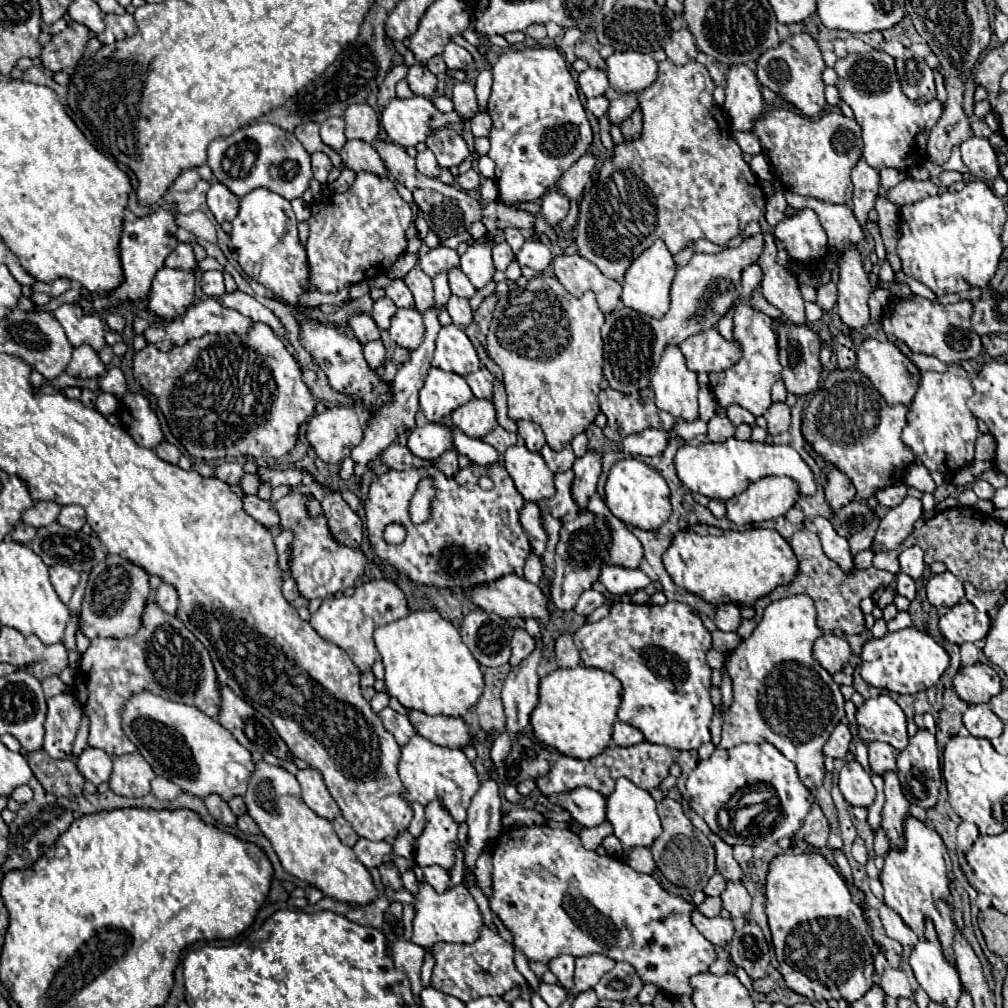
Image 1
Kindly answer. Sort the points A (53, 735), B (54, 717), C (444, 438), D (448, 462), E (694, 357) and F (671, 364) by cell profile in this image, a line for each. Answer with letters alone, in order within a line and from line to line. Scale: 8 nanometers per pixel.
A B
C
D
E
F

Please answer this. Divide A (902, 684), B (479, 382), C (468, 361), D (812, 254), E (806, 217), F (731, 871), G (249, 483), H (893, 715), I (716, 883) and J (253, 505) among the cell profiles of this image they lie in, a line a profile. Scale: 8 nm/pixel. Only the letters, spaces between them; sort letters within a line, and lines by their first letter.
A
B
C
D E
F
G
H
I
J

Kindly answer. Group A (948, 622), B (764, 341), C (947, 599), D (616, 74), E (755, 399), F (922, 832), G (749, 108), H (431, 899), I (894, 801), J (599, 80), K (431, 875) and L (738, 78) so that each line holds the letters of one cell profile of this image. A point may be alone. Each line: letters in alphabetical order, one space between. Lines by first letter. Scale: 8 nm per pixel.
A
B E
C
D
F
G L
H
I
J
K

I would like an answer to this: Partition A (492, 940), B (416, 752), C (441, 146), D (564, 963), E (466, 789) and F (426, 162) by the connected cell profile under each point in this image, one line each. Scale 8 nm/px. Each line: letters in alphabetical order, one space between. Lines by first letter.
A
B E
C
D
F

